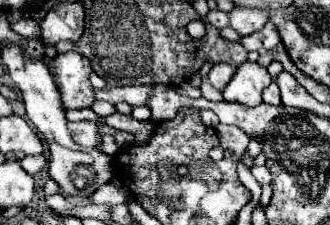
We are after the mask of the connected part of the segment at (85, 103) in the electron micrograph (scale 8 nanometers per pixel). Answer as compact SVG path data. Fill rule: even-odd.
M69 51L69 53L59 53L51 61L47 59L47 63L55 67L55 77L59 83L65 109L91 107L95 97L89 83L89 73L91 73L89 59L75 51Z

